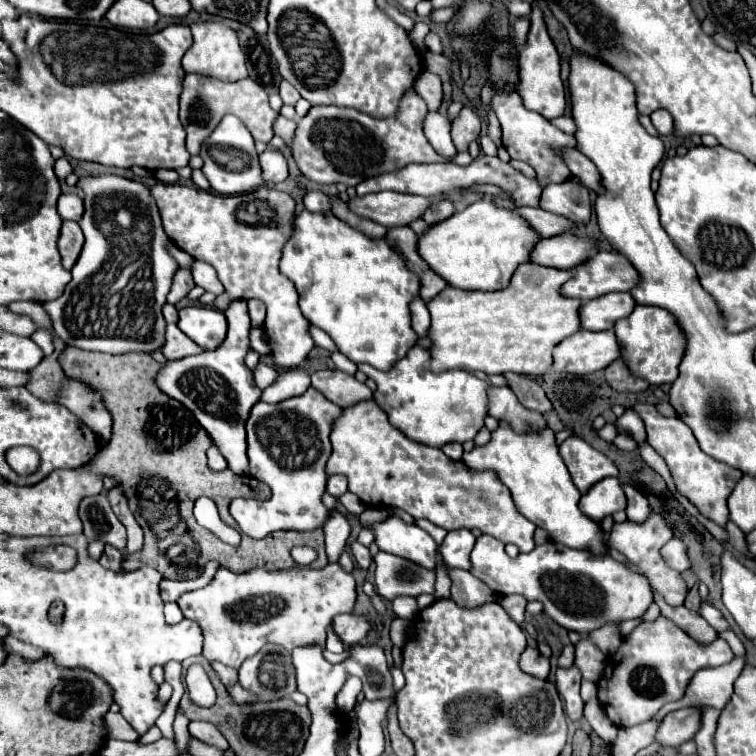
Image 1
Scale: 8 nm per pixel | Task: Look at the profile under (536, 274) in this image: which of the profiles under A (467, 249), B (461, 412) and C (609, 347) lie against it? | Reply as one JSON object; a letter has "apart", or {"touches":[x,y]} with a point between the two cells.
{"A":{"touches":[488,290]},"B":{"touches":[443,370]},"C":{"touches":[558,343]}}

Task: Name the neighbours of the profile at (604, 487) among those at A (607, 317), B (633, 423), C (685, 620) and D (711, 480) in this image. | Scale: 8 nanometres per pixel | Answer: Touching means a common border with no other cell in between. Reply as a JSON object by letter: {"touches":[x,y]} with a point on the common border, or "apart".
{"A":"apart","B":"apart","C":"apart","D":"apart"}

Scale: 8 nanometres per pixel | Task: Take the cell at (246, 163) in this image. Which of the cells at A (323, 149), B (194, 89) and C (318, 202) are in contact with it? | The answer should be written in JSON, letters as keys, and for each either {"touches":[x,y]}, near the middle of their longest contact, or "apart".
{"A":"apart","B":{"touches":[220,121]},"C":"apart"}

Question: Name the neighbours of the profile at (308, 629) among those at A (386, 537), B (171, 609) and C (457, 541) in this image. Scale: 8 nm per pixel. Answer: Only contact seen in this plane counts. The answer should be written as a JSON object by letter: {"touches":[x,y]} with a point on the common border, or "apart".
{"A":"apart","B":{"touches":[180,609]},"C":"apart"}

